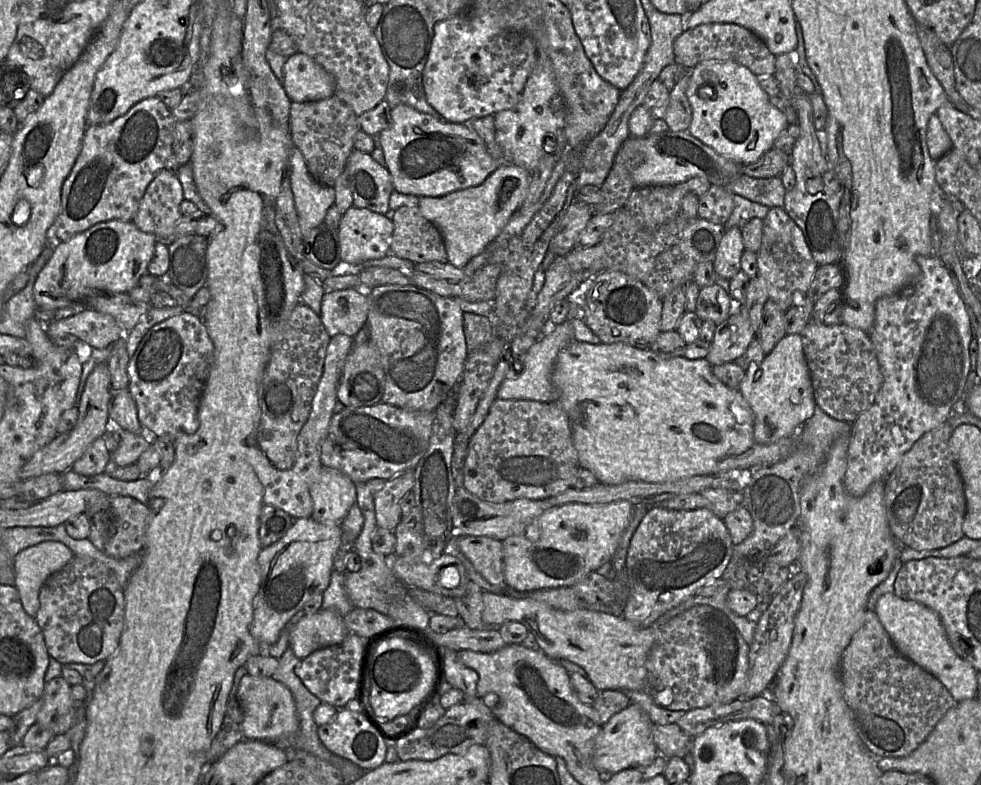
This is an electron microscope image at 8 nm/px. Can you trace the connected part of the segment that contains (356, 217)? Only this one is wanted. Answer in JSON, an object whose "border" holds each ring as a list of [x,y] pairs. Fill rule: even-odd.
{"border":[[[352,206],[338,226],[341,263],[360,265],[390,253],[394,230],[390,217],[367,208]]]}

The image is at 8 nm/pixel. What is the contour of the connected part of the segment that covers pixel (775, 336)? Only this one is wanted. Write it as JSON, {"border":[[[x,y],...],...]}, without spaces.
{"border":[[[767,299],[762,313],[758,339],[766,355],[786,335],[786,314],[772,299]]]}

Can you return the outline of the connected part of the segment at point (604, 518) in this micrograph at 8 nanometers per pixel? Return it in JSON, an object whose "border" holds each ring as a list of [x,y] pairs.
{"border":[[[627,500],[568,503],[552,507],[533,520],[525,532],[502,540],[504,578],[517,591],[573,586],[614,556],[635,506]]]}

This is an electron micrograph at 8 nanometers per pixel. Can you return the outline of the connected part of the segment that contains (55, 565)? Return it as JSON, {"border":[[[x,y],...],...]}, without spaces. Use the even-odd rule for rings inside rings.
{"border":[[[46,541],[20,551],[13,560],[14,586],[24,610],[35,617],[40,606],[42,585],[54,572],[63,568],[74,553],[59,541]]]}

